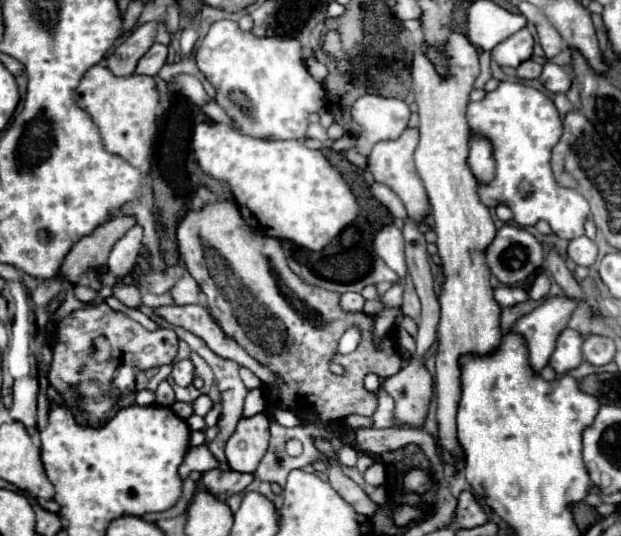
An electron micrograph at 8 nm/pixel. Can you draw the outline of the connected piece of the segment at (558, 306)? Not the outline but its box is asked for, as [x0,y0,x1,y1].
[511,297,577,373]

